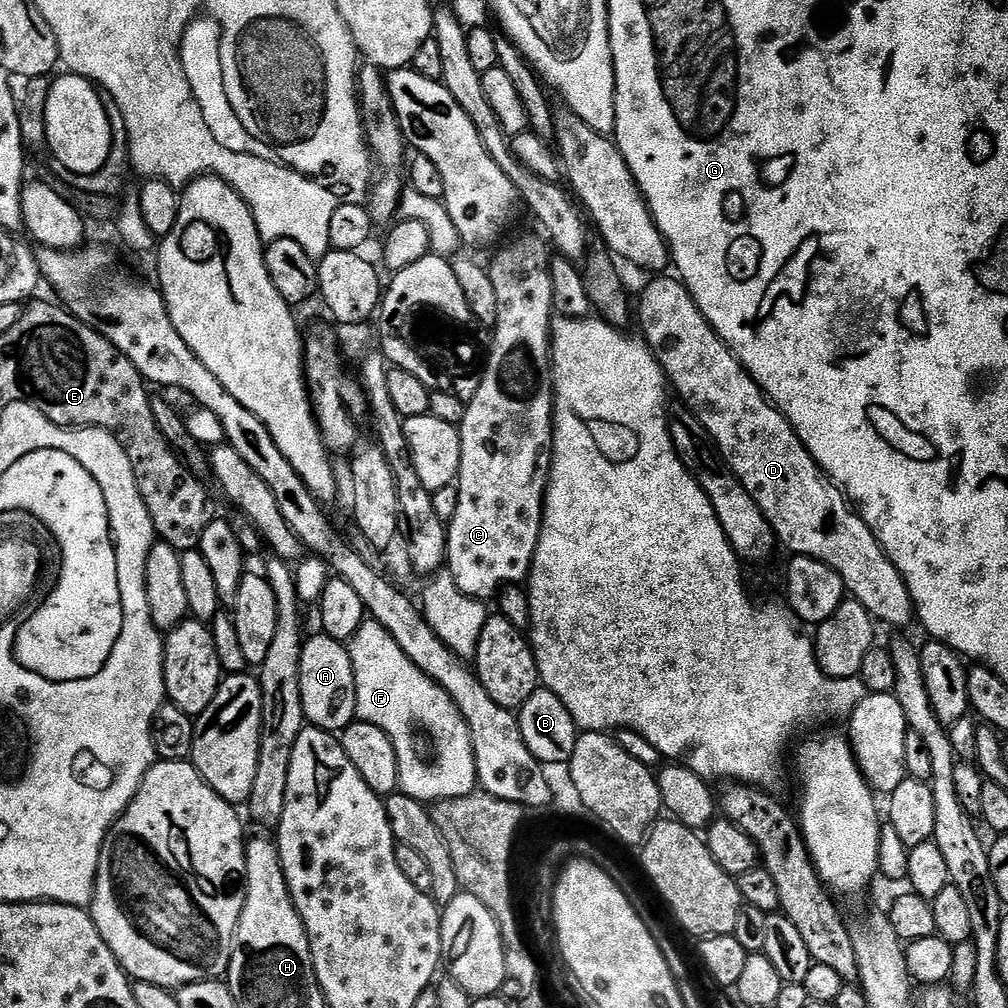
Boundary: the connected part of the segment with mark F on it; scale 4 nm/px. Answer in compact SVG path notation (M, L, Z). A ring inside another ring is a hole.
M365 622L347 645L352 659L356 683L356 714L365 724L382 729L394 746L400 775L399 791L405 796L425 802L458 800L477 791L476 755L468 723L454 706L454 702L408 658L400 646L386 634L381 624Z

